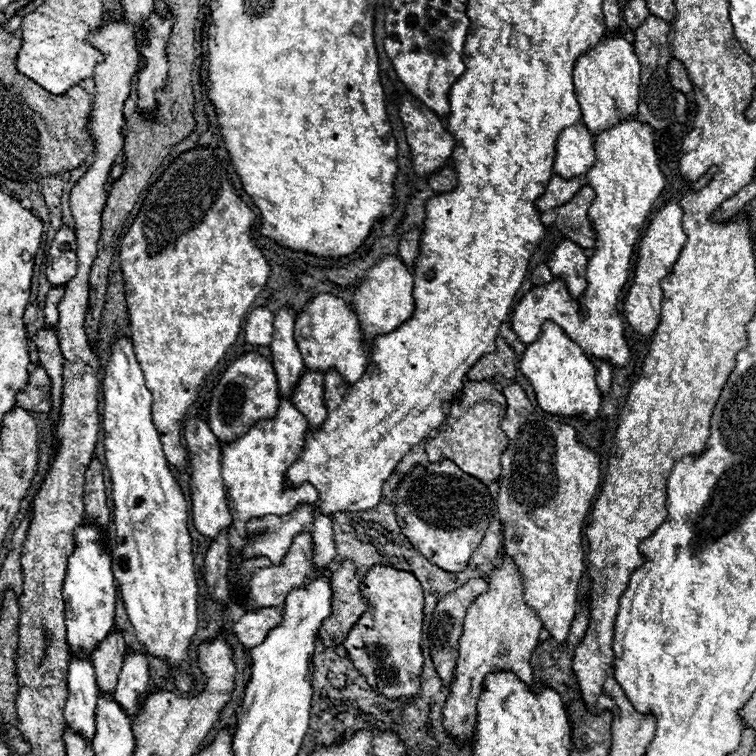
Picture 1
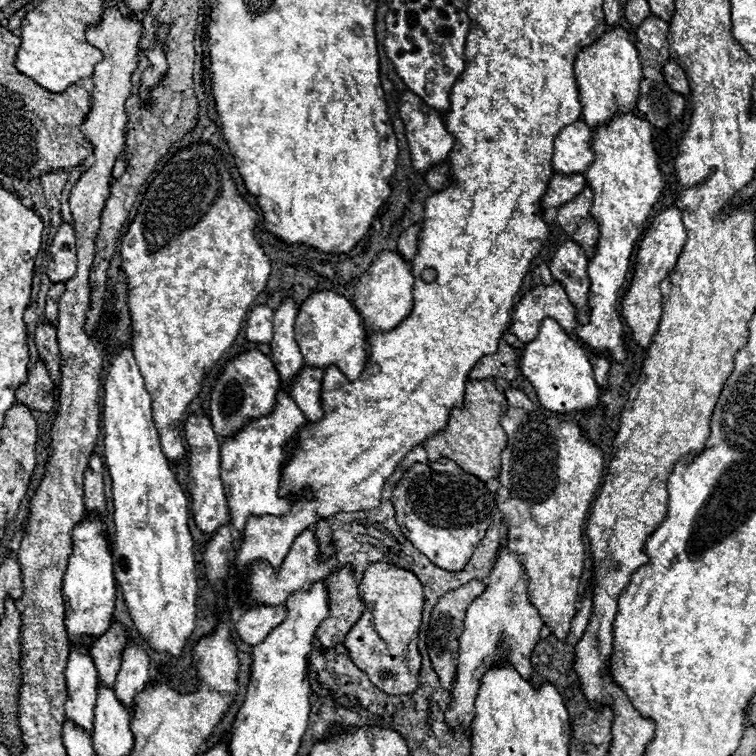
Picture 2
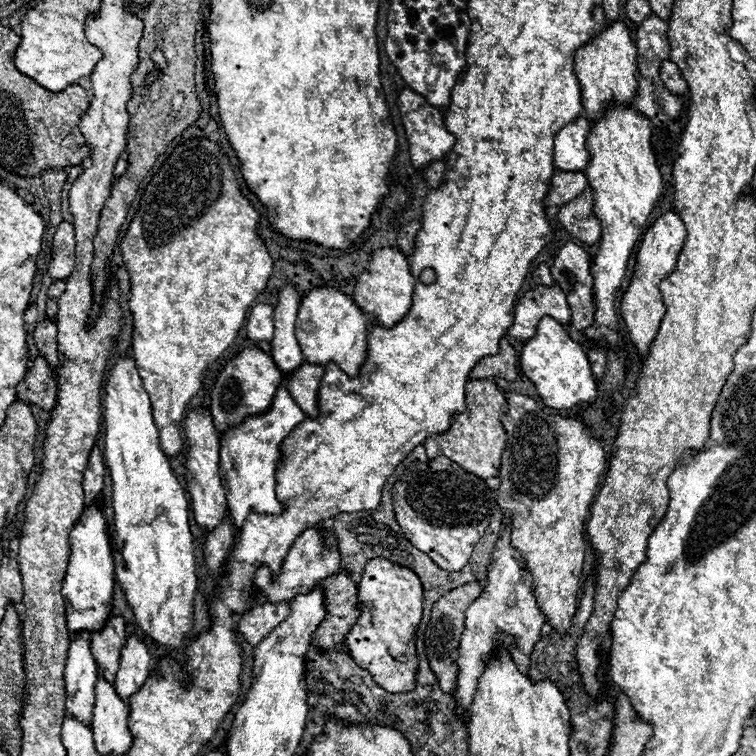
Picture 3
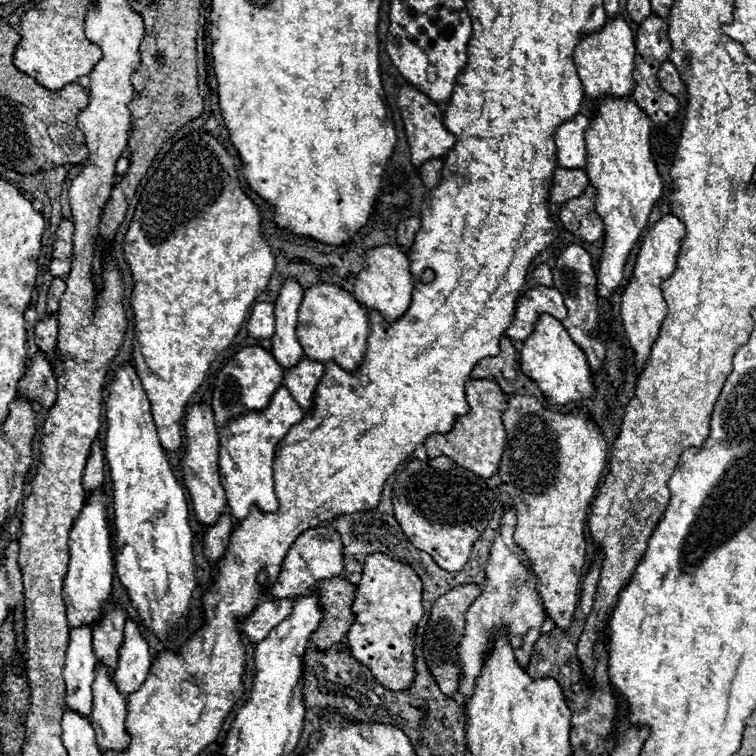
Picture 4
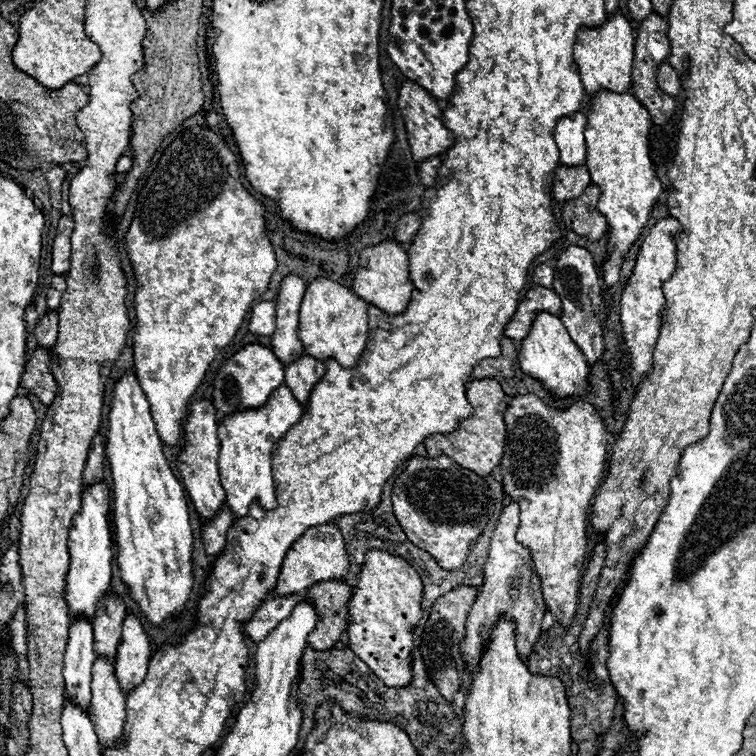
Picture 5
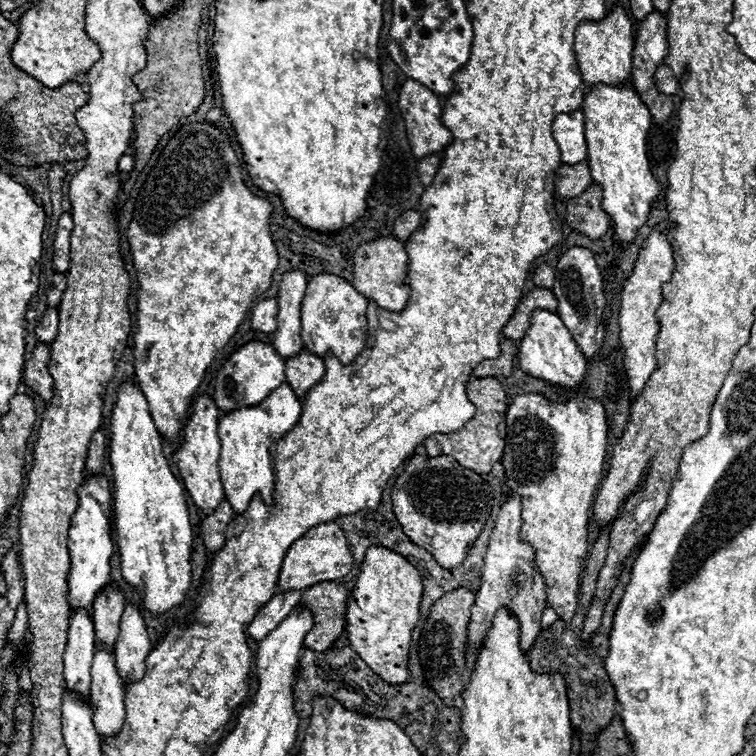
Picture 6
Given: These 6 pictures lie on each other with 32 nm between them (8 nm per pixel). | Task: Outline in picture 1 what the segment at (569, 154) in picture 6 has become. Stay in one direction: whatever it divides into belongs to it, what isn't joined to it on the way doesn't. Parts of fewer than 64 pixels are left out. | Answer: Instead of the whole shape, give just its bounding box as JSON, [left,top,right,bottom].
[554,122,594,176]

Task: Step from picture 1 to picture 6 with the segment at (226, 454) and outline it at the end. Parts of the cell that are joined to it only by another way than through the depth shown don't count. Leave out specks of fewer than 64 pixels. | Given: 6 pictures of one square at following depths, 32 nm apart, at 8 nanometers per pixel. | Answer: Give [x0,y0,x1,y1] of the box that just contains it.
[218,382,302,514]

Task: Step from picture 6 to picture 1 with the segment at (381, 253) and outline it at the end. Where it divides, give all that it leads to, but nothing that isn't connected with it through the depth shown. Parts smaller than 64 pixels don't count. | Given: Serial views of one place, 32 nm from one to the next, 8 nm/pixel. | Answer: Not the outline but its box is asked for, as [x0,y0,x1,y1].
[354,254,414,348]

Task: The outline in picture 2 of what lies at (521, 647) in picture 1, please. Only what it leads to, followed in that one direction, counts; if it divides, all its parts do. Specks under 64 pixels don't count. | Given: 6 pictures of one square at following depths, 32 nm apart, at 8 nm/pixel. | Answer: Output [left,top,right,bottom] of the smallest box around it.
[446,538,544,732]

